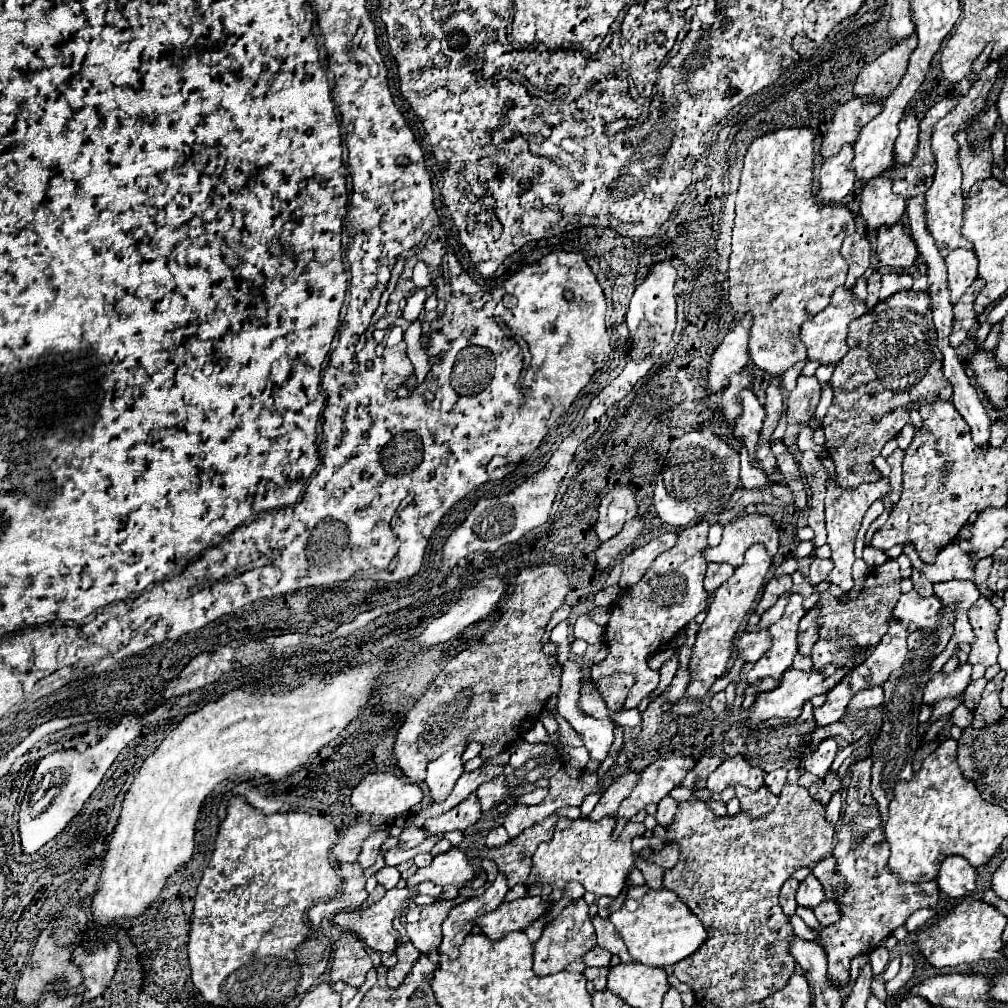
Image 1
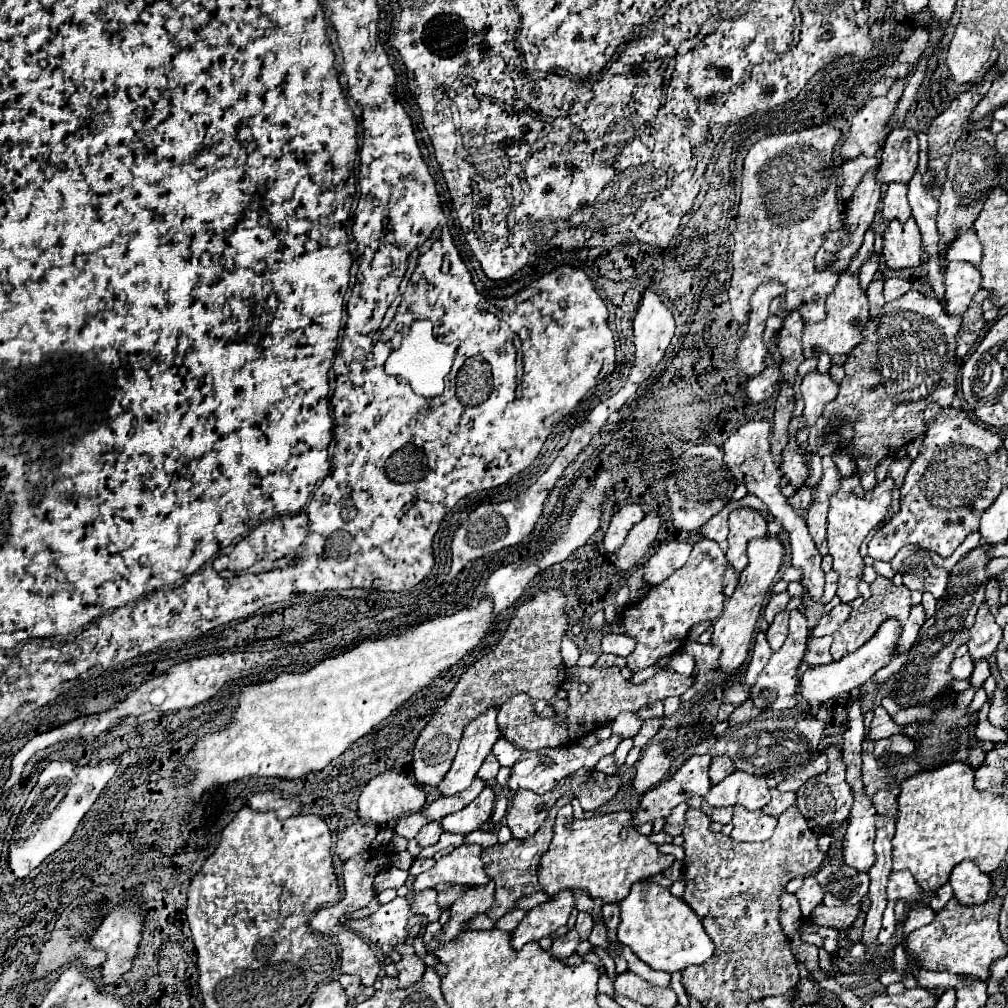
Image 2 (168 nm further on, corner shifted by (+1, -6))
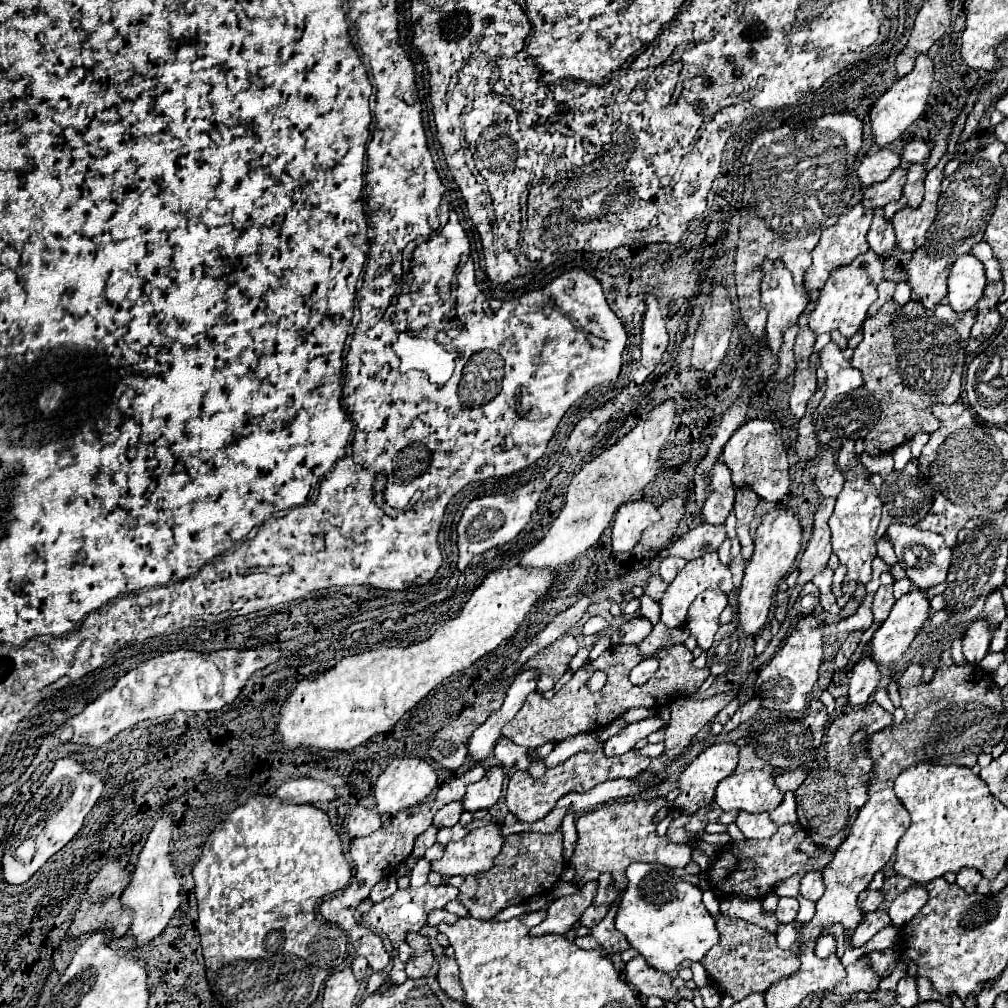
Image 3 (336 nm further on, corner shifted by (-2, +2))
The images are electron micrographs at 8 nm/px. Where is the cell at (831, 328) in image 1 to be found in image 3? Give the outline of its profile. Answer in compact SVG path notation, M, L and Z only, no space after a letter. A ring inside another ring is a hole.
M868 250L866 254L858 256L852 264L838 268L826 282L818 298L816 310L810 314L810 328L814 330L814 334L840 330L846 338L850 338L864 324L868 308L878 298L876 288L882 280L884 280L884 266L874 250Z

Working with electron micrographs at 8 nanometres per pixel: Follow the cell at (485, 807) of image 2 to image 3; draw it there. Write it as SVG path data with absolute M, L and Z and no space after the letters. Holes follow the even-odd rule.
M502 766L490 768L482 780L478 780L476 784L470 784L470 788L462 800L464 808L468 812L490 810L502 794L502 784L504 784L504 768Z

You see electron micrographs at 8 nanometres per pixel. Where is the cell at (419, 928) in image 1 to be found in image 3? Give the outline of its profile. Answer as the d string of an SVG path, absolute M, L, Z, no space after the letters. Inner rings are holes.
M440 956L436 958L438 964L440 964L440 970L438 970L438 982L440 982L440 988L446 992L446 996L450 996L452 1000L458 1000L462 1002L462 984L458 980L458 964L456 960L448 958L448 956Z

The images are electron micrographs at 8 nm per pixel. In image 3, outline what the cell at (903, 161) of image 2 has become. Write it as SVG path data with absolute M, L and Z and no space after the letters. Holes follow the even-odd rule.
M900 166L890 174L888 180L866 188L864 198L862 198L862 206L866 208L866 212L870 212L870 210L878 210L890 202L900 200L904 184L906 184L906 168Z

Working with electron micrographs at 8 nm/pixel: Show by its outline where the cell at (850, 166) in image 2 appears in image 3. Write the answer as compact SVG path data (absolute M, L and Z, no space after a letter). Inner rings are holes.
M880 148L878 152L862 158L860 168L858 168L858 178L864 186L882 182L882 180L886 180L886 176L890 176L890 172L894 168L898 168L900 162L902 162L900 154L892 152L890 148Z

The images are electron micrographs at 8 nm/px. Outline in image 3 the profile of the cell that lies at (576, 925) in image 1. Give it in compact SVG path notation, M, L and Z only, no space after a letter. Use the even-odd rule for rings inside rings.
M600 904L600 906L590 906L588 910L586 910L586 914L582 916L582 920L580 920L580 924L582 926L586 926L586 928L594 928L606 914L608 914L608 910L610 910L610 904Z

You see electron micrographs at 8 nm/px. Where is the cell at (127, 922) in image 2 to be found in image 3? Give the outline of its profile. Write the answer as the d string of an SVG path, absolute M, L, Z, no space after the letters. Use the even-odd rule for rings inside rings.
M162 816L156 820L140 856L138 864L132 874L132 882L122 894L122 904L130 906L134 910L134 922L130 926L130 934L136 938L138 944L146 944L152 938L156 938L170 922L174 912L180 908L182 898L182 886L176 878L176 872L170 862L170 844L172 844L172 830L174 830L174 816Z

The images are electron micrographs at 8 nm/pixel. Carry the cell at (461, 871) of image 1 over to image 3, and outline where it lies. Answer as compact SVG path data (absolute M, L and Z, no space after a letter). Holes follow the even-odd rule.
M492 820L486 826L468 832L462 840L450 842L444 856L432 862L432 870L450 876L488 872L502 848L502 842L504 836L500 832L500 824Z

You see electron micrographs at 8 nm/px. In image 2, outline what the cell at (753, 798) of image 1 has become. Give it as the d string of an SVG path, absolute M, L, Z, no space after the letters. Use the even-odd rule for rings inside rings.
M735 806L731 838L739 842L765 842L771 838L777 826L777 818L763 814L763 810L747 810Z

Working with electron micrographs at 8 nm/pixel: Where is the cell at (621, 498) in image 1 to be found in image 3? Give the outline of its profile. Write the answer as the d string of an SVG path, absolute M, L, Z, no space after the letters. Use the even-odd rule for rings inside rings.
M638 500L622 504L612 526L612 548L616 552L632 552L634 546L640 542L642 532L658 520L660 514L650 502Z

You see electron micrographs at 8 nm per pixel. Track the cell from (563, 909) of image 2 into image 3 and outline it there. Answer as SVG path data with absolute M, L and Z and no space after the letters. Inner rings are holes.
M588 882L580 888L580 892L572 896L562 896L556 902L550 904L548 916L542 924L534 926L530 930L532 936L542 936L542 934L566 934L574 924L580 922L584 910L592 906L594 892L598 890L598 882Z

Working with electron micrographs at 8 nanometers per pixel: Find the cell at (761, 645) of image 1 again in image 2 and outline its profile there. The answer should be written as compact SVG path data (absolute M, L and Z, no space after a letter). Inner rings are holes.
M789 606L787 610L779 612L779 616L775 616L773 624L769 624L769 630L765 632L767 642L769 642L769 646L771 646L771 650L773 650L773 652L777 652L777 648L781 648L781 644L783 644L783 640L785 640L785 636L787 636L789 610L791 610L791 606Z

